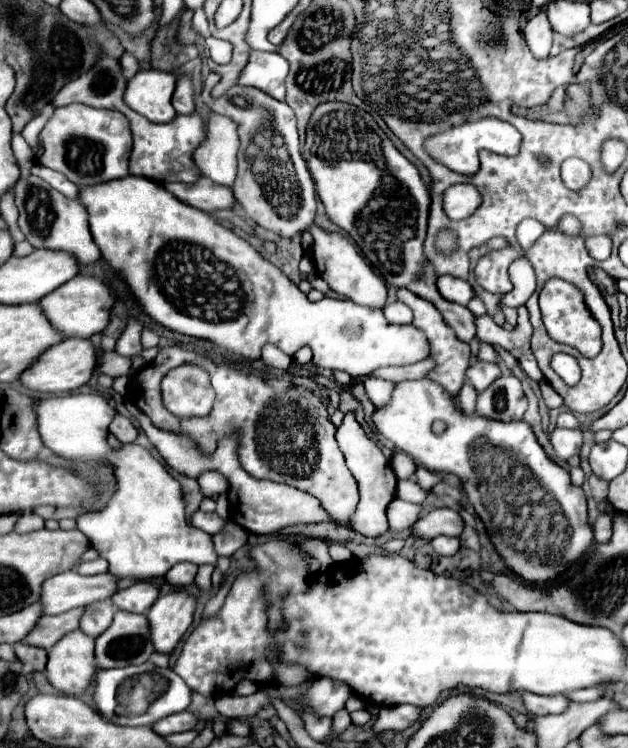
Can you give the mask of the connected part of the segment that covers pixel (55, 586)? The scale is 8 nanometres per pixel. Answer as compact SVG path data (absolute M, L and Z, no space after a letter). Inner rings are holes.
M67 570L51 576L43 584L43 614L61 614L91 602L107 600L117 592L117 576L111 572L83 576L77 570Z

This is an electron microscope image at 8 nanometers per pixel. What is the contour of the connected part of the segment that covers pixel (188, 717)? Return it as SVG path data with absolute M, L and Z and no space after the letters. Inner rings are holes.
M179 712L179 714L171 714L159 722L155 722L151 728L157 732L157 728L193 728L197 724L197 716L193 716L191 712Z

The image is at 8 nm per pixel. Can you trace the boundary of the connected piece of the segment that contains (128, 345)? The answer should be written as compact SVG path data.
M129 318L129 324L125 328L125 332L121 334L121 338L117 340L117 354L121 356L127 356L133 360L133 368L139 370L145 360L141 358L141 330L143 330L143 324L137 320L137 318Z

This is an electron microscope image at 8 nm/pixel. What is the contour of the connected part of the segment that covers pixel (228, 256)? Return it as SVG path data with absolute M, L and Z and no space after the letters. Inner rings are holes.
M125 176L99 186L85 186L79 190L79 202L89 212L89 228L95 244L101 250L101 256L121 272L143 310L173 332L207 338L239 356L253 360L259 358L259 352L265 344L275 344L287 356L293 356L299 348L309 346L313 350L315 366L345 370L352 377L367 375L367 371L383 366L413 364L427 356L427 338L423 338L423 332L415 330L415 326L389 324L379 308L365 308L351 300L333 300L325 296L319 302L309 302L307 296L277 266L251 248L249 242L239 238L233 230L221 226L207 212L179 202L161 184L155 184L149 178ZM243 272L251 284L249 300L247 292L243 290ZM227 280L237 284L231 286L231 292L227 292Z

